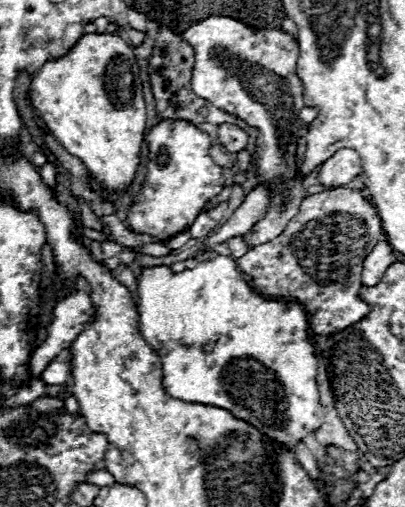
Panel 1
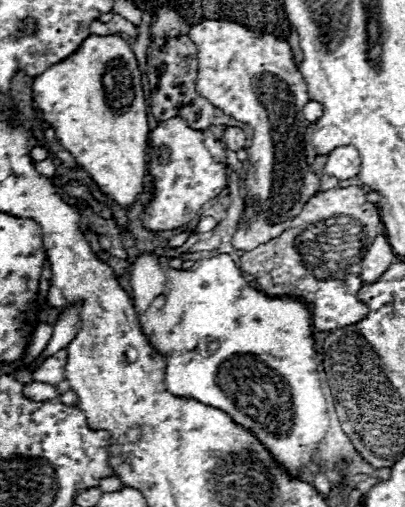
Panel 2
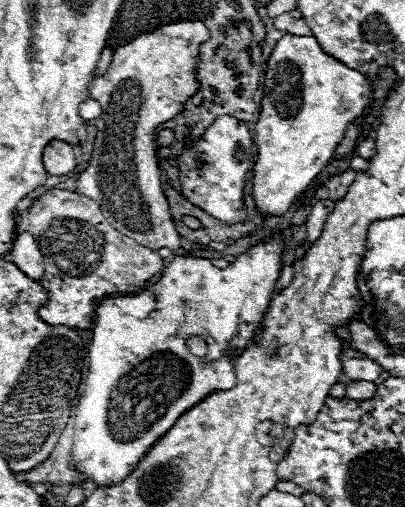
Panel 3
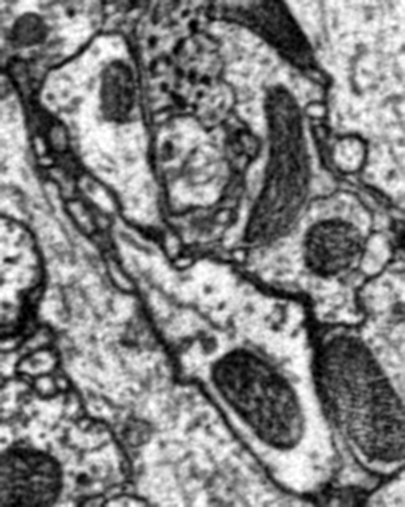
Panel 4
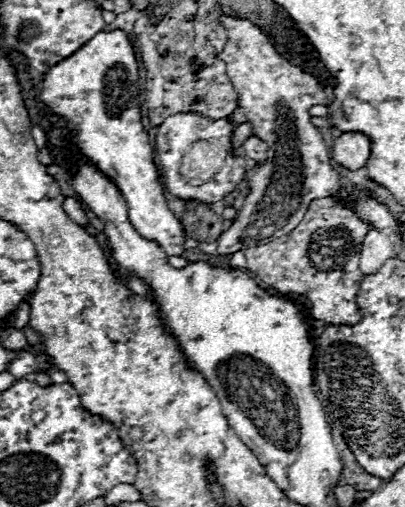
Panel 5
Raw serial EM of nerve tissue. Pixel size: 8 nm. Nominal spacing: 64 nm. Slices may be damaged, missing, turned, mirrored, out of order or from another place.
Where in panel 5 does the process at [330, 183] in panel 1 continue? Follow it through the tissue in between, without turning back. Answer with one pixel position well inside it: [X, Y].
[352, 150]

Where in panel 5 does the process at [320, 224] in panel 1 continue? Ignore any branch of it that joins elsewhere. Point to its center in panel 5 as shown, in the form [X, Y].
[318, 265]

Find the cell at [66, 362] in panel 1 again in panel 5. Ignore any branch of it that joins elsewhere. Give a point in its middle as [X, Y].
[26, 362]

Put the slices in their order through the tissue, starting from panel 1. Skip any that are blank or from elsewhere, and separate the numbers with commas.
1, 2, 3, 4, 5

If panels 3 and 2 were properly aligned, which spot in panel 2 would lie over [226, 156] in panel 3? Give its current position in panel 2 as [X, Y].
[178, 156]

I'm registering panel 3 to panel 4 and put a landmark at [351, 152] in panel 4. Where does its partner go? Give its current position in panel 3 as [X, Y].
[53, 152]

